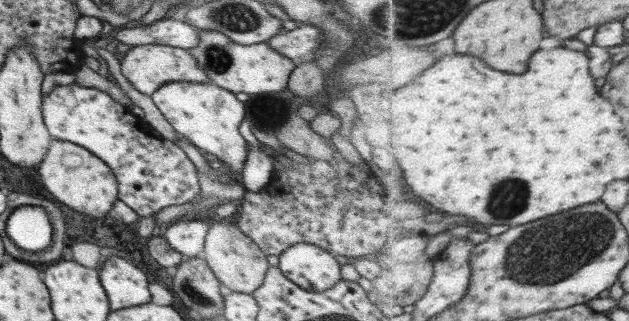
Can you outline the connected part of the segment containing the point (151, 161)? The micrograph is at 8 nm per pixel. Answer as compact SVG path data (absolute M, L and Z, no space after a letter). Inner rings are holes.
M75 82L52 87L40 100L40 110L44 127L51 137L61 141L71 141L90 151L108 165L118 185L117 197L133 210L138 217L153 216L157 211L171 205L183 205L196 199L199 194L195 166L175 143L161 138L145 122L131 114L127 106L121 105L98 89L81 87Z

